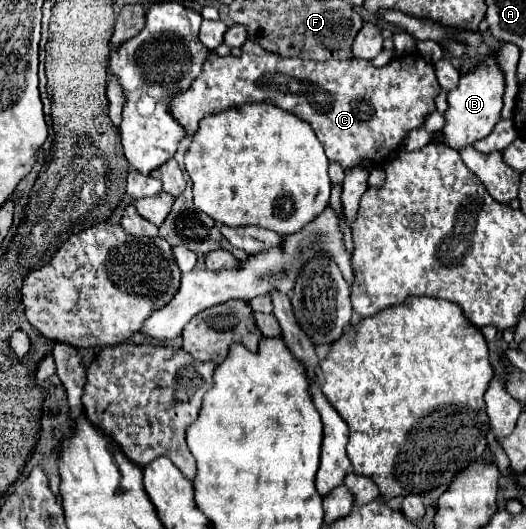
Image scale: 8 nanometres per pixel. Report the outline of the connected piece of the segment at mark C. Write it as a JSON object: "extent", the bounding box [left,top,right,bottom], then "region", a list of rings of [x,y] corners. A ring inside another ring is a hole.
{"extent":[170,41,440,169],"region":[[[246,41],[242,47],[240,57],[218,57],[214,53],[208,55],[204,63],[202,75],[192,83],[192,87],[184,93],[178,93],[170,101],[170,113],[184,125],[188,135],[194,135],[198,129],[198,121],[204,119],[210,113],[222,113],[226,109],[244,105],[244,103],[258,103],[268,101],[274,103],[286,111],[292,111],[300,115],[304,121],[310,123],[316,137],[324,145],[324,151],[330,161],[338,161],[344,169],[358,165],[360,159],[370,159],[378,165],[382,165],[390,153],[394,153],[402,139],[408,135],[408,131],[420,127],[424,123],[424,117],[432,113],[434,99],[440,93],[440,85],[434,73],[434,65],[424,61],[424,57],[402,57],[392,59],[384,67],[374,67],[372,61],[366,59],[346,59],[346,61],[304,61],[296,57],[280,57],[278,53],[270,53],[262,49],[258,43]]]}

